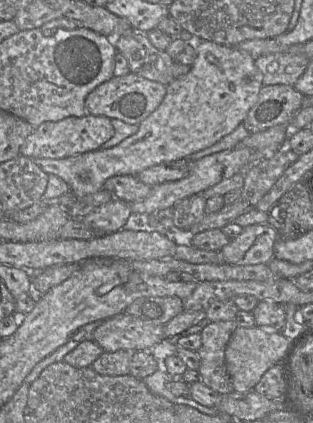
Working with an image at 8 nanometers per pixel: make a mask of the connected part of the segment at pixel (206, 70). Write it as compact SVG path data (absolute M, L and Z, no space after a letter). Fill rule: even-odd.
M196 40L195 46L196 46L196 59L193 65L191 66L191 70L186 75L173 79L166 86L166 94L163 101L157 107L157 109L155 109L147 118L145 118L139 124L138 131L135 134L129 136L128 138L121 141L118 145L111 148L107 148L107 149L100 148L98 150L93 150L93 151L77 154L77 155L62 158L62 159L37 158L37 159L33 159L34 163L36 163L47 174L56 175L57 177L65 181L69 185L71 192L73 192L74 194L86 195L86 194L95 193L96 191L102 189L103 184L111 177L119 176L119 175L136 176L139 172L149 167L158 165L161 163L165 163L165 162L188 158L191 154L214 145L215 143L220 141L223 137L233 132L240 124L242 124L248 111L252 108L252 106L257 101L259 91L263 86L262 73L259 71L257 66L255 65L254 58L251 57L251 55L248 54L247 52L240 50L237 46L226 46L226 45L218 44L218 43L207 41L207 40Z

